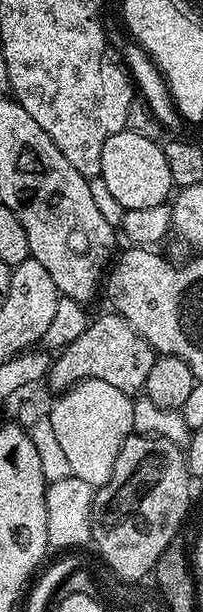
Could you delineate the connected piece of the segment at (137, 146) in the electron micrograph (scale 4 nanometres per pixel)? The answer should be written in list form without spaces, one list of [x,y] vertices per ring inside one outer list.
[[[128,131],[111,135],[111,139],[103,143],[100,179],[107,183],[112,198],[120,203],[124,210],[159,207],[170,200],[175,189],[164,148],[158,142],[143,139],[143,135],[135,135]]]

